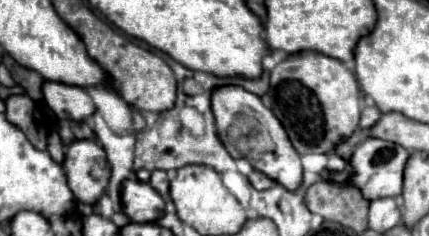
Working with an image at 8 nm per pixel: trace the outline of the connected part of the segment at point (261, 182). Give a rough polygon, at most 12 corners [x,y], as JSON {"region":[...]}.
{"region":[[258,170],[248,176],[256,190],[274,186],[266,174]]}

